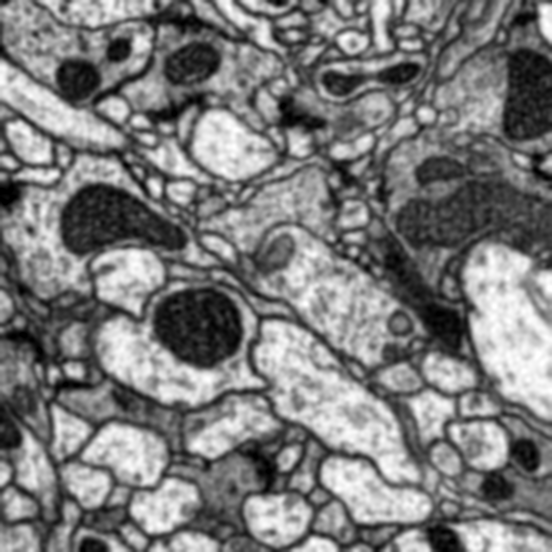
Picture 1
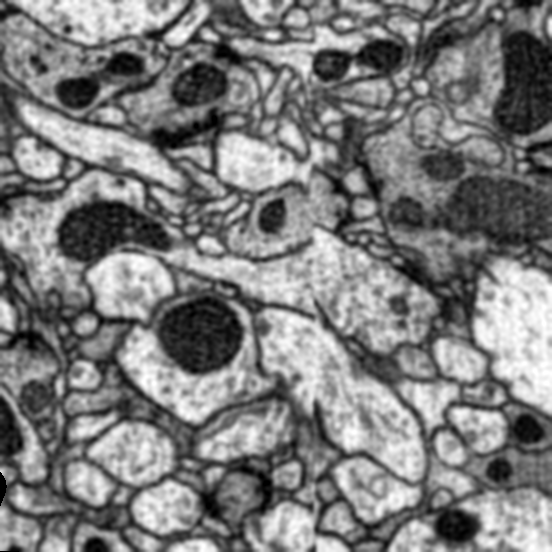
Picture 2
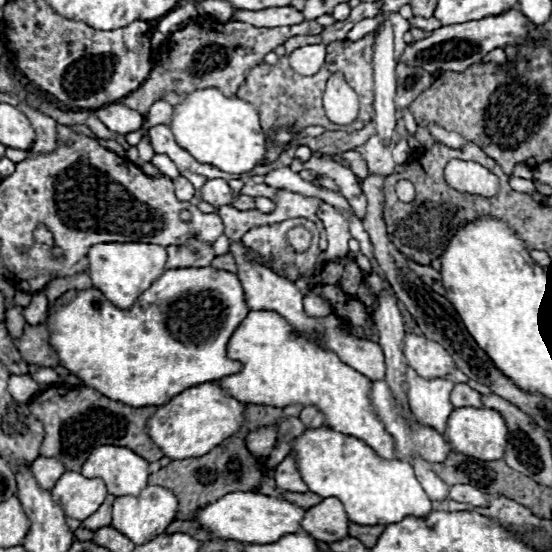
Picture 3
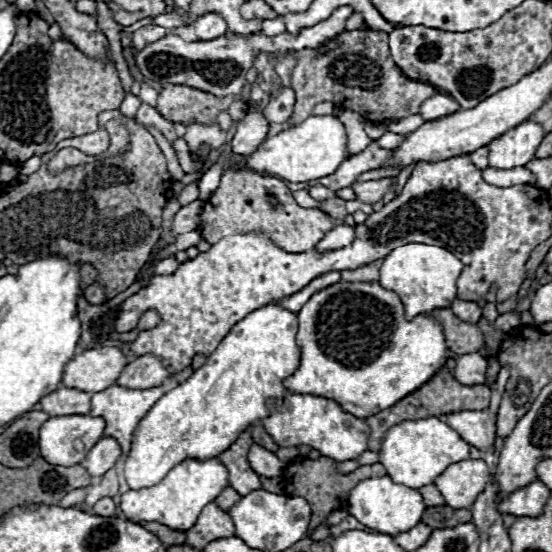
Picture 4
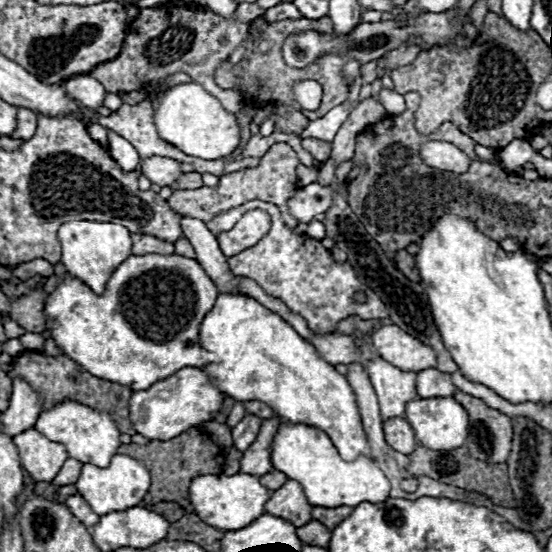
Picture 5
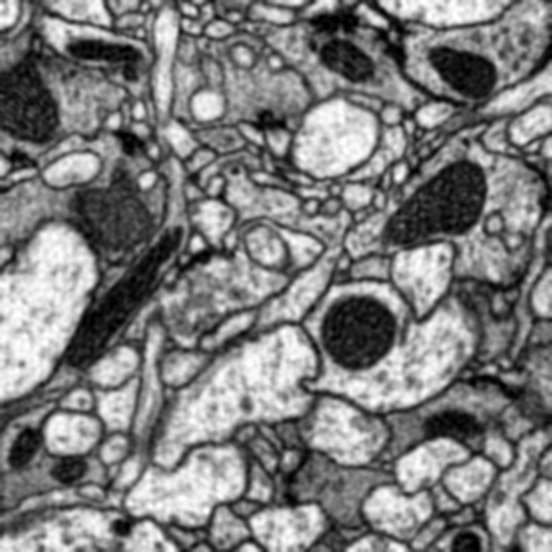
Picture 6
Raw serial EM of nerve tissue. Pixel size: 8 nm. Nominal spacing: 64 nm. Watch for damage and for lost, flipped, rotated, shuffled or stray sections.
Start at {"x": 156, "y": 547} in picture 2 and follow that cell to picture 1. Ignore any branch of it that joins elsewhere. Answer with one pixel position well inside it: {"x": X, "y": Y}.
{"x": 138, "y": 541}

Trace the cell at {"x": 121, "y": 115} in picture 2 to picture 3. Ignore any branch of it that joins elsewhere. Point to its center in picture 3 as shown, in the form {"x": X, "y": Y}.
{"x": 117, "y": 117}

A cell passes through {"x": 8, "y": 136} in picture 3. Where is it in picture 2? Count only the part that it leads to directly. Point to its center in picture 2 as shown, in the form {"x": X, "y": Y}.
{"x": 36, "y": 160}

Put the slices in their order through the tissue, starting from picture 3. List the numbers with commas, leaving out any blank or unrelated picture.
3, 6, 5, 1, 4, 2

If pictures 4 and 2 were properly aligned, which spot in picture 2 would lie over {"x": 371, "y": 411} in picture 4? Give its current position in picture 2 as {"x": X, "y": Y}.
{"x": 180, "y": 417}

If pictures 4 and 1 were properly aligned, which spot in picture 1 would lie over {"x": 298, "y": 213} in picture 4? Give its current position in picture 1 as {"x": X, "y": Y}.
{"x": 245, "y": 213}

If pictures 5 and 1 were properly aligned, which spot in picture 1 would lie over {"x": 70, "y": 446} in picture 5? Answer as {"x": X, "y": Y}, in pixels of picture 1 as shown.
{"x": 114, "y": 473}

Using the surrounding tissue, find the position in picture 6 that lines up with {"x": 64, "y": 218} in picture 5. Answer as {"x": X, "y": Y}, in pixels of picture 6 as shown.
{"x": 449, "y": 237}

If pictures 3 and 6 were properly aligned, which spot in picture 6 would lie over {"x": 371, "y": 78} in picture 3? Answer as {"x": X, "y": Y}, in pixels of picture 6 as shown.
{"x": 177, "y": 75}

